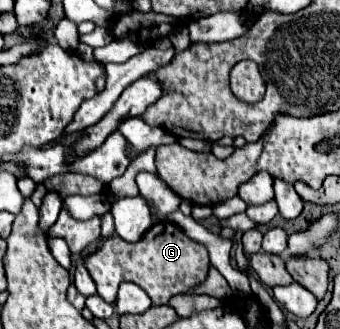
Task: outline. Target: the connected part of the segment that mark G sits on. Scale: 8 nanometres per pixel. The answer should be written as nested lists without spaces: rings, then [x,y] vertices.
[[[159,221],[137,243],[127,243],[119,235],[109,237],[99,251],[85,259],[85,267],[97,285],[97,293],[107,303],[115,303],[119,285],[131,281],[151,297],[153,305],[165,305],[173,295],[185,293],[207,279],[209,255],[205,245],[189,239],[181,227],[169,221]]]

